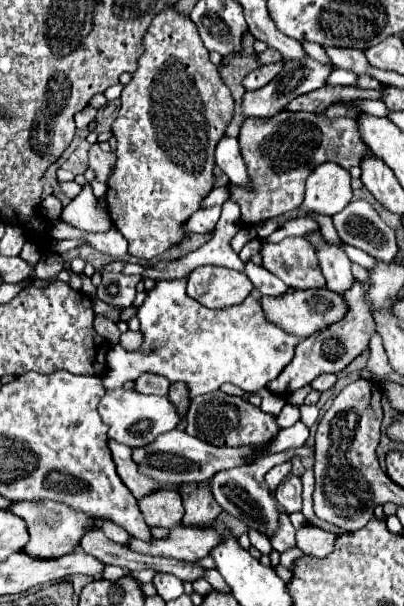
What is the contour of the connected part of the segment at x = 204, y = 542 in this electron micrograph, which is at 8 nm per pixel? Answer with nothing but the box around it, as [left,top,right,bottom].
[129,526,223,562]

